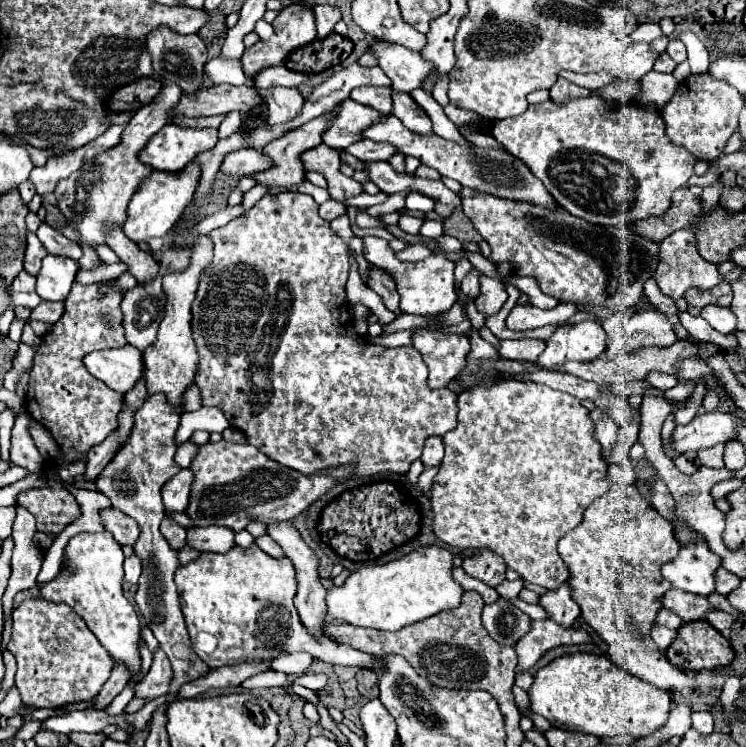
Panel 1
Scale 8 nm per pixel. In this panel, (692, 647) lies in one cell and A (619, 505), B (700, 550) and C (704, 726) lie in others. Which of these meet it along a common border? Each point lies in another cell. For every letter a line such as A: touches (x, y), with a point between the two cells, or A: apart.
A: touches (675, 666)
B: apart
C: apart

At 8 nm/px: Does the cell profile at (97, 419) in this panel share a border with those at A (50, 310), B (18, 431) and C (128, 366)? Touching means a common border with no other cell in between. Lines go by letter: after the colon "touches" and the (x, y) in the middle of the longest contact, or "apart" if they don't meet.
A: touches (62, 313)
B: touches (29, 414)
C: touches (96, 377)

